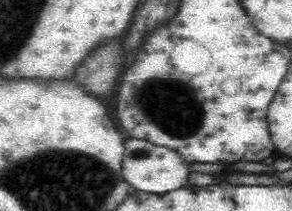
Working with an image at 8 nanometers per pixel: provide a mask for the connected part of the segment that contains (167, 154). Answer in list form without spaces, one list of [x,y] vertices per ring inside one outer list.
[[[142,139],[126,141],[122,157],[122,176],[134,191],[140,190],[145,194],[168,193],[176,187],[187,187],[188,175],[188,163],[177,151],[168,147],[156,147]]]

